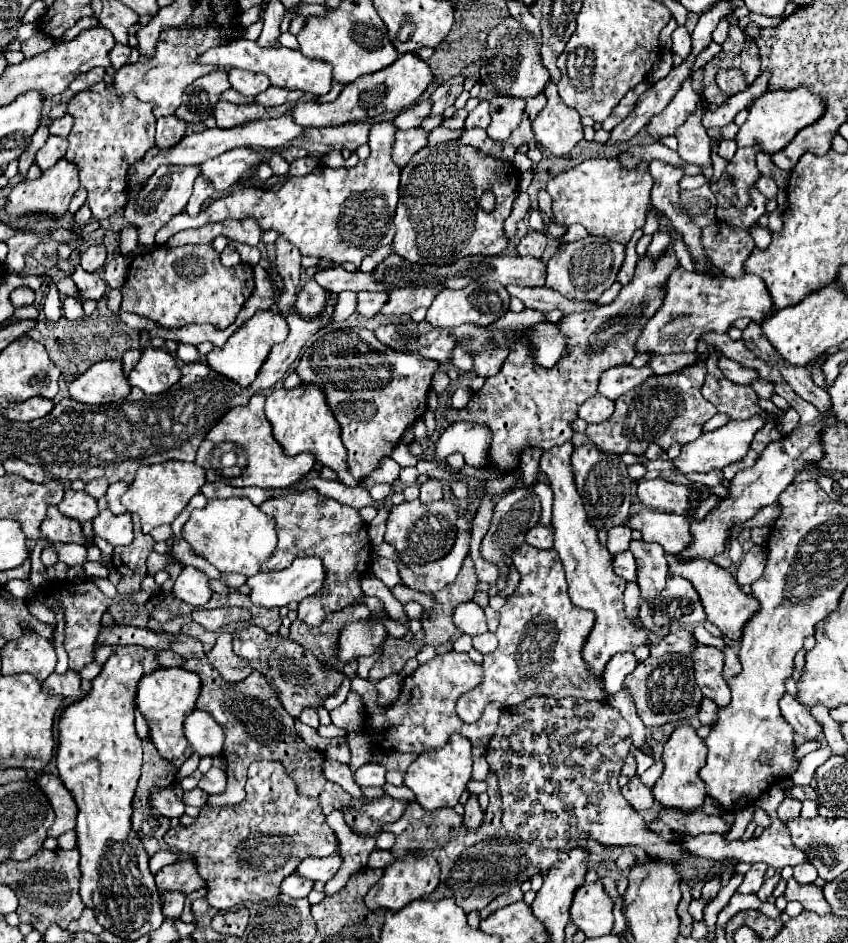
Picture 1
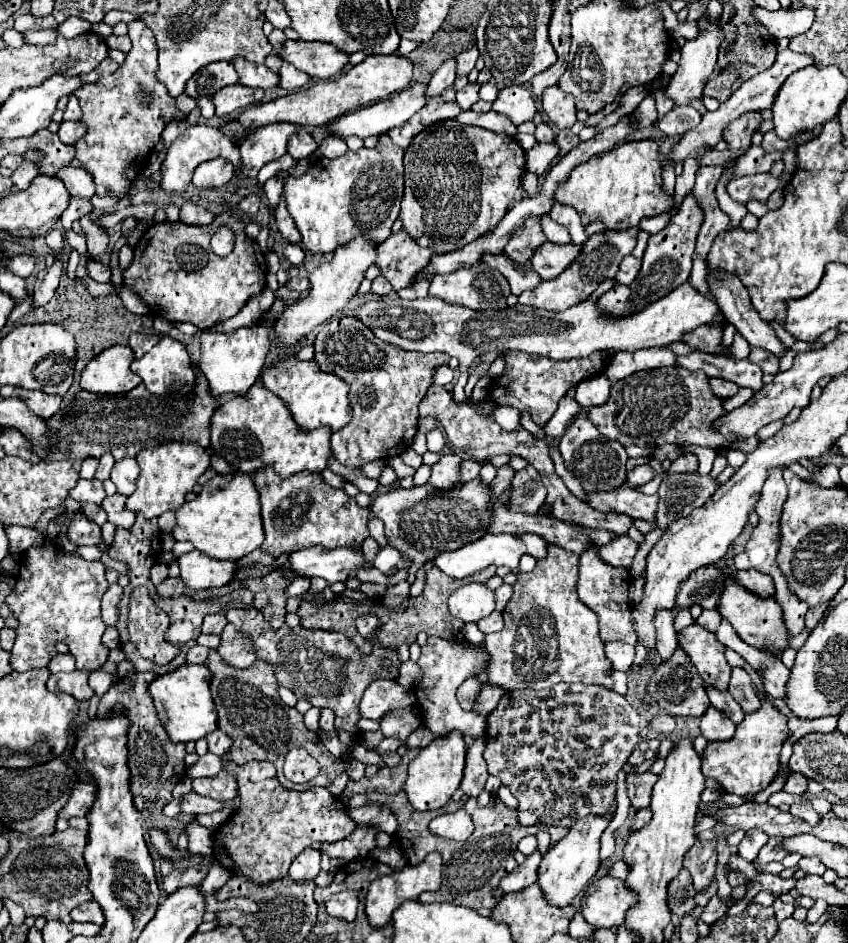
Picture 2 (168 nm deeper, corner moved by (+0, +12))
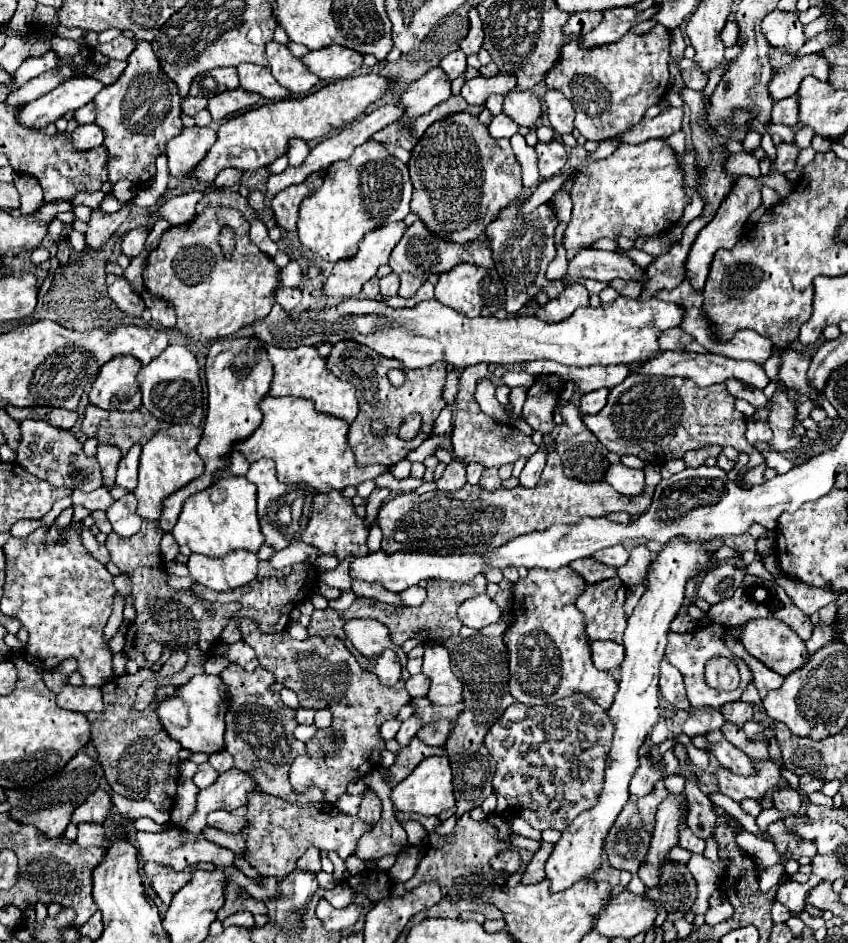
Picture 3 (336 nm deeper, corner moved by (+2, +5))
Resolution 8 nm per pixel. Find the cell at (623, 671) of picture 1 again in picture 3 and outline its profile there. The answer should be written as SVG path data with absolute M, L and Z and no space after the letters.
M591 642L593 652L593 664L597 670L615 672L621 668L621 662L625 658L625 650L621 644L615 642Z

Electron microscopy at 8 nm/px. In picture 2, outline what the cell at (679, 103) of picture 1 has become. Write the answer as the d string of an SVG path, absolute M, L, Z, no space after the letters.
M703 13L697 19L697 23L699 23L699 35L693 41L687 41L681 47L679 69L667 85L667 95L675 101L675 105L687 105L691 99L703 97L703 87L707 85L707 81L713 73L713 65L715 65L715 59L717 59L717 53L719 53L719 43L723 41L723 31L719 27L719 21L711 21L709 15Z

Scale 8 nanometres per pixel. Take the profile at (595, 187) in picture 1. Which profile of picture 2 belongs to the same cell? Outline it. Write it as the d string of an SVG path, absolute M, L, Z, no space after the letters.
M653 139L627 141L591 157L587 163L573 169L567 183L559 185L555 199L571 205L581 215L583 227L601 219L609 229L635 227L643 217L661 215L673 205L673 197L663 189L659 145Z

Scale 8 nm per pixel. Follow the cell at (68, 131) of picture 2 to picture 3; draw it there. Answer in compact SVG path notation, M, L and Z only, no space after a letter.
M85 124L77 126L71 134L71 144L75 150L93 150L103 144L103 134L97 124Z

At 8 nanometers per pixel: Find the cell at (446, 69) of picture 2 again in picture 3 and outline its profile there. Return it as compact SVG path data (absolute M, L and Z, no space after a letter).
M455 50L455 52L451 52L451 54L447 54L441 62L439 62L439 68L445 72L445 76L447 76L447 80L449 82L453 82L455 78L459 78L461 74L463 74L463 70L465 70L465 54L461 52L461 50Z

